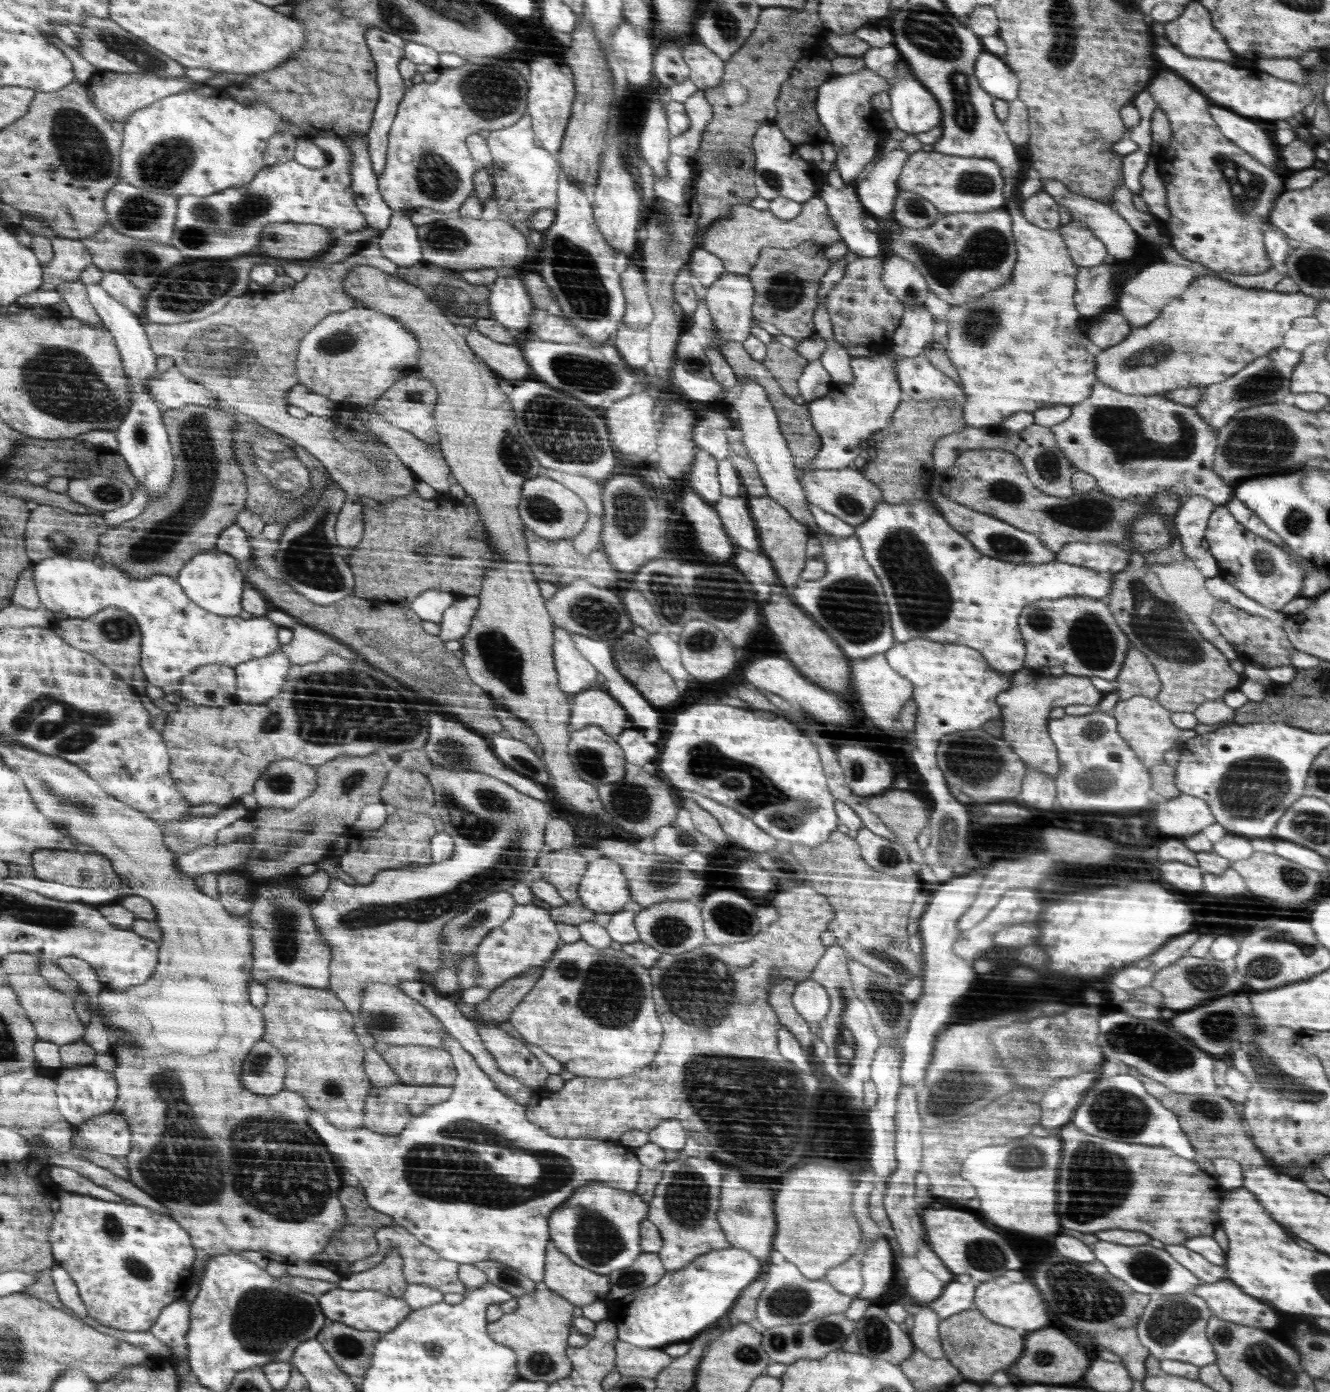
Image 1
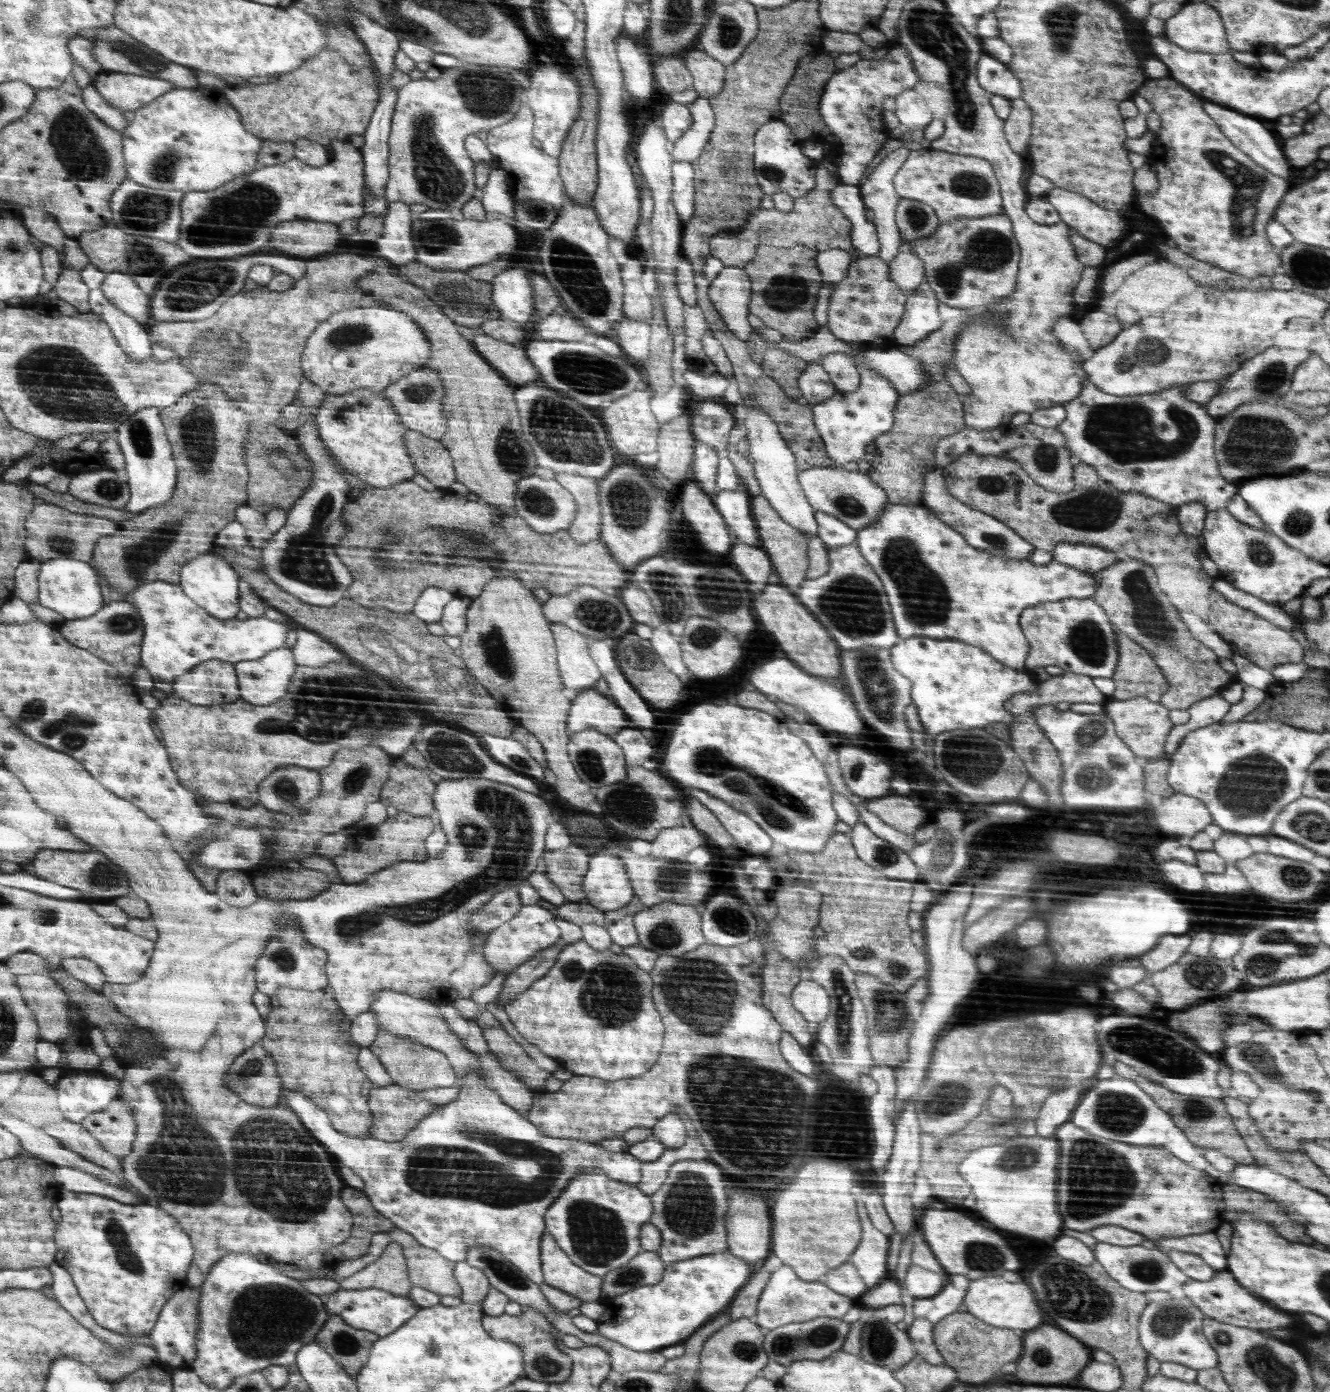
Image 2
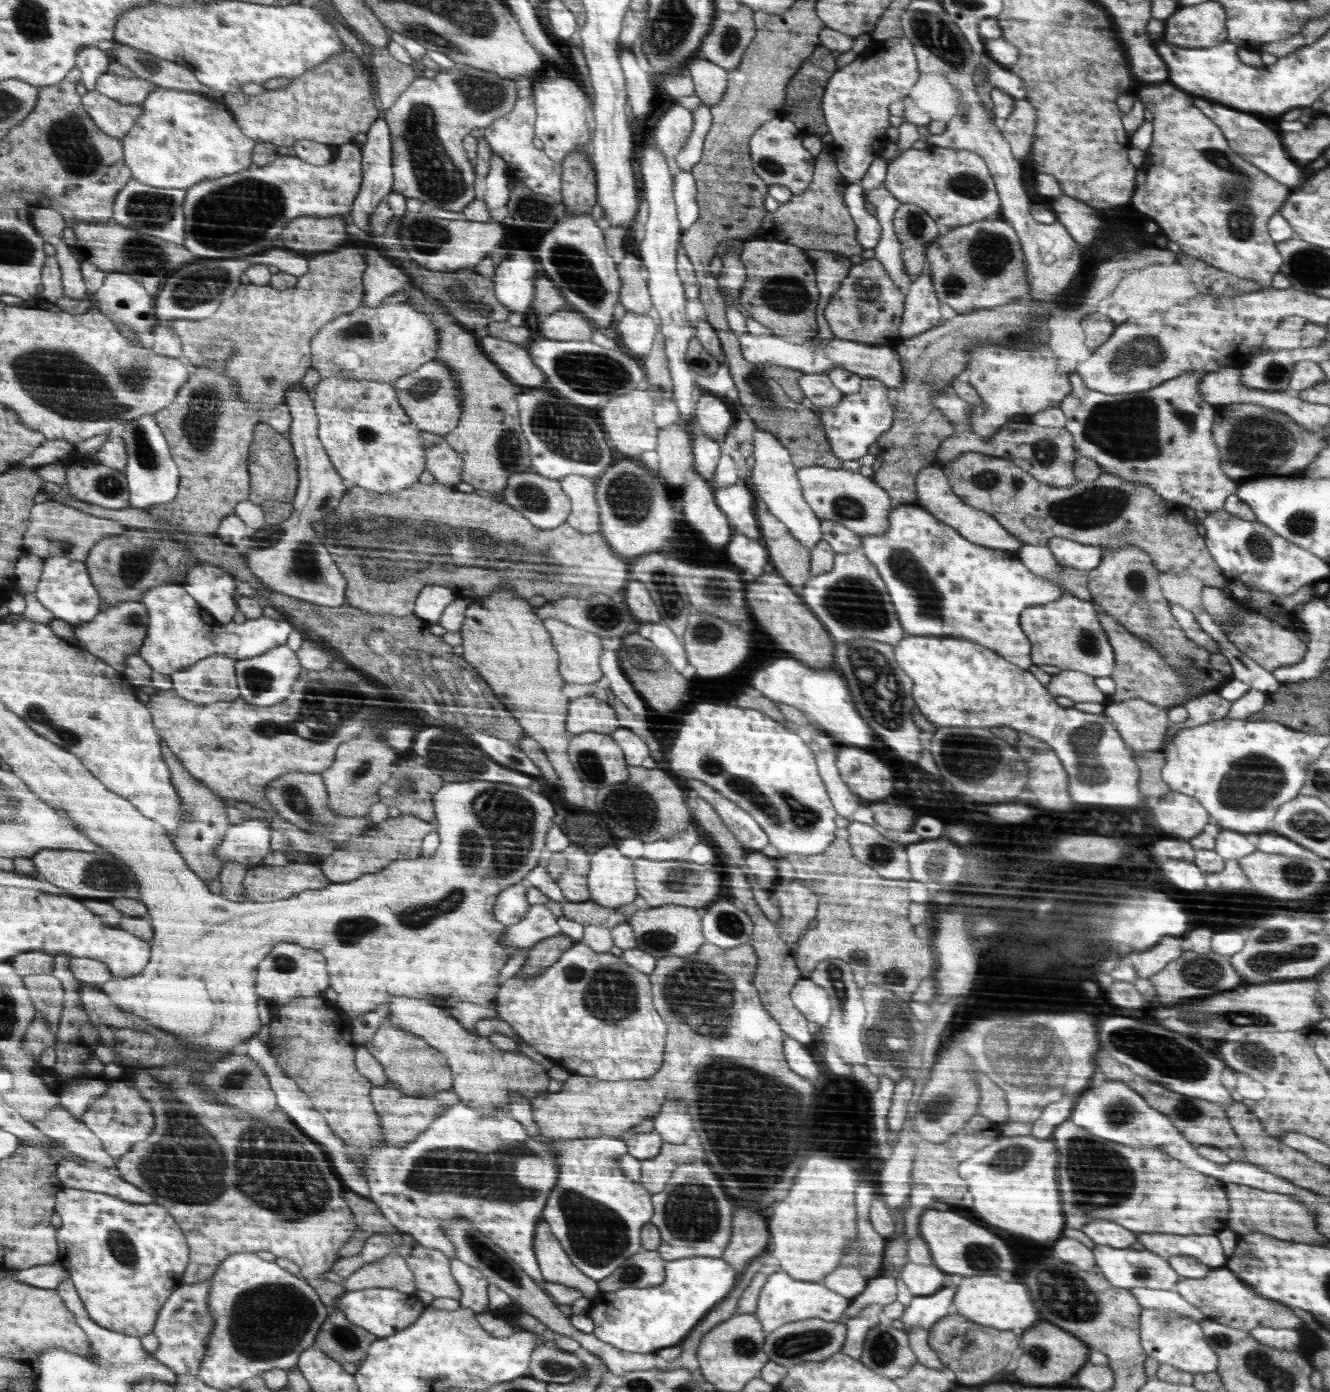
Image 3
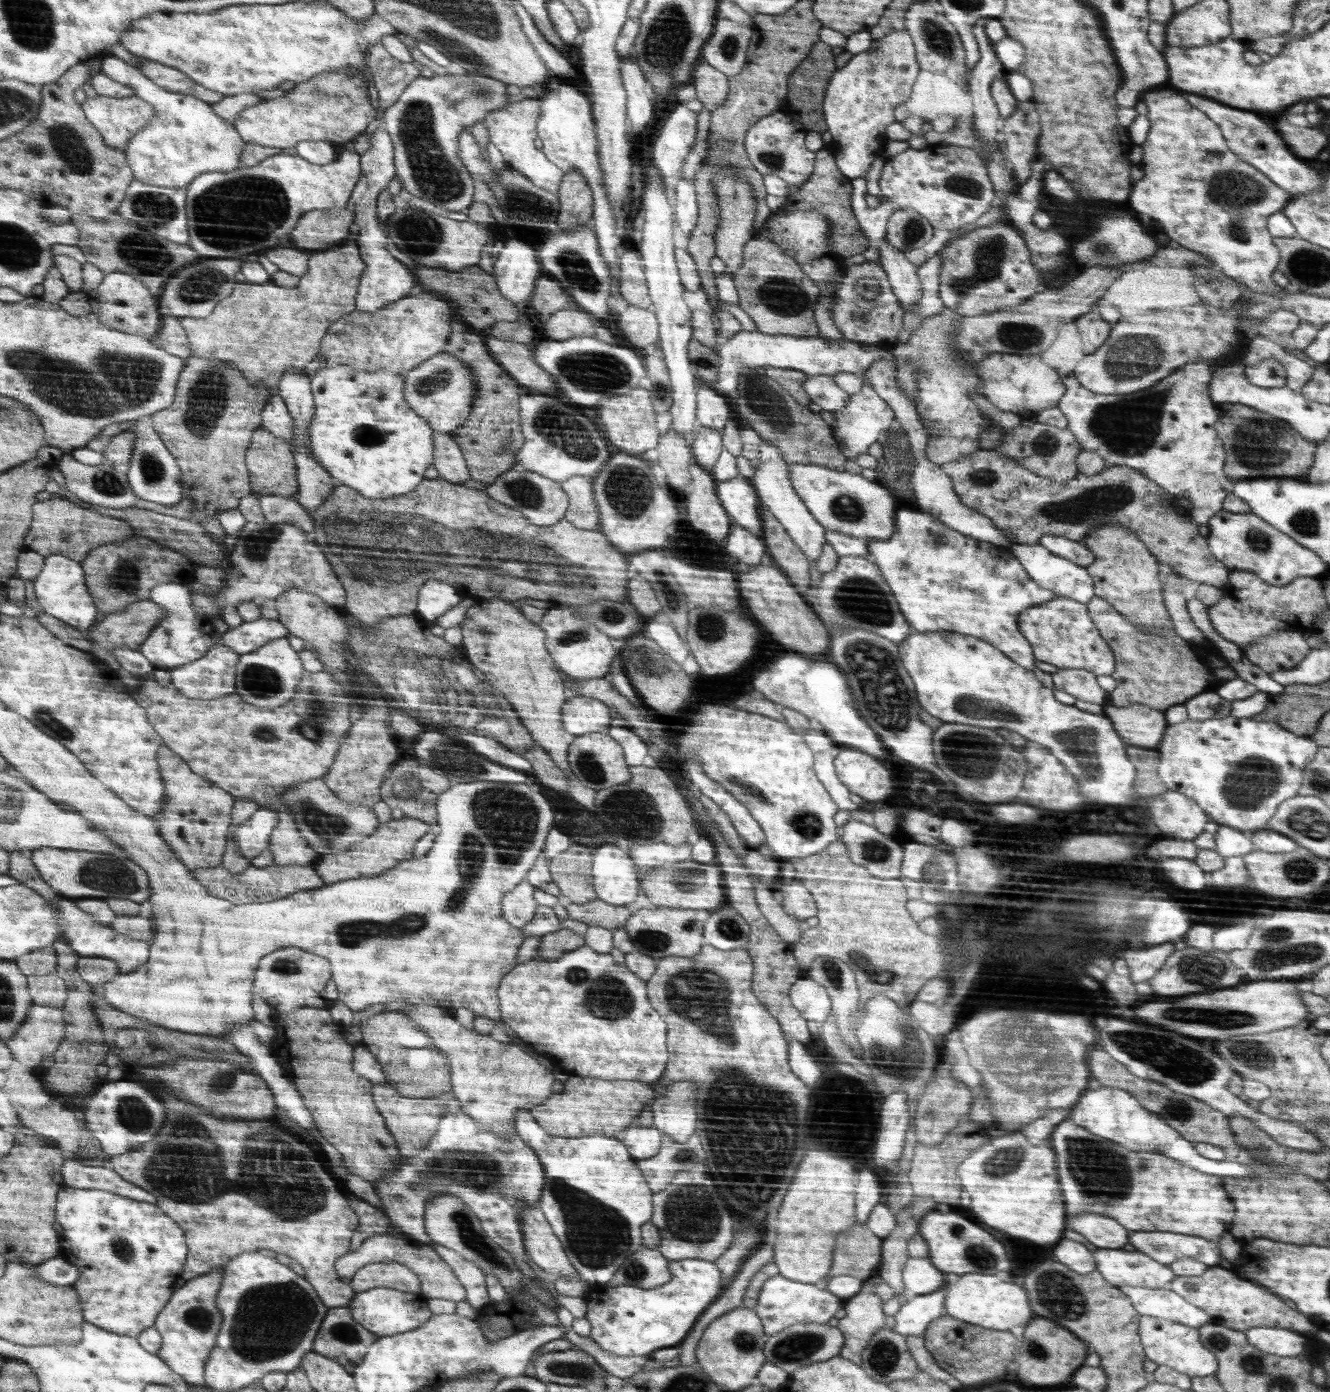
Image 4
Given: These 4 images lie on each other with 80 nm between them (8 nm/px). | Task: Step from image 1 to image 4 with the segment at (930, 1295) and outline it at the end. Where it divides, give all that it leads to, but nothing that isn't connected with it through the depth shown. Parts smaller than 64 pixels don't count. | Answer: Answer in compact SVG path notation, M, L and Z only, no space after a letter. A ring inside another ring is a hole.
M909 1258L902 1269L902 1278L907 1301L935 1292L946 1284L944 1272L934 1267L929 1258Z

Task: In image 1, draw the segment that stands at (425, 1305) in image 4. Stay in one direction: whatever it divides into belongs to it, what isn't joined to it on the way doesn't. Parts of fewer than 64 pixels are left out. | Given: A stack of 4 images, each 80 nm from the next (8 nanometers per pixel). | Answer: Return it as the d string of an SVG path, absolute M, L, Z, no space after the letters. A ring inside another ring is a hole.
M336 1288L318 1296L319 1305L324 1316L332 1321L338 1321L352 1328L380 1332L394 1331L413 1311L411 1305L400 1297L392 1297L374 1290L350 1291Z

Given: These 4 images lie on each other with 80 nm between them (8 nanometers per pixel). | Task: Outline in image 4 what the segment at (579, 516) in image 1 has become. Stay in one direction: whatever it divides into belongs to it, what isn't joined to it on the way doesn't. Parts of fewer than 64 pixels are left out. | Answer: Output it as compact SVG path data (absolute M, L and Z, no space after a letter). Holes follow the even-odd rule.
M512 468L500 475L494 483L486 485L485 491L493 499L523 513L535 525L555 525L560 522L560 518L564 516L564 512L568 508L568 496L566 496L566 492L562 490L558 481L542 476L537 472Z

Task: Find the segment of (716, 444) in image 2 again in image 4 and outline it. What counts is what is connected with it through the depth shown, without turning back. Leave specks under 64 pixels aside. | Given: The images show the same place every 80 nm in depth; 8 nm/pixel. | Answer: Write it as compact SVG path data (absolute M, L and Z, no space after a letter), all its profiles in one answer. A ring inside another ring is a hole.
M699 380L696 388L697 410L695 418L703 427L721 431L730 420L730 408L726 402L726 395L715 391Z

